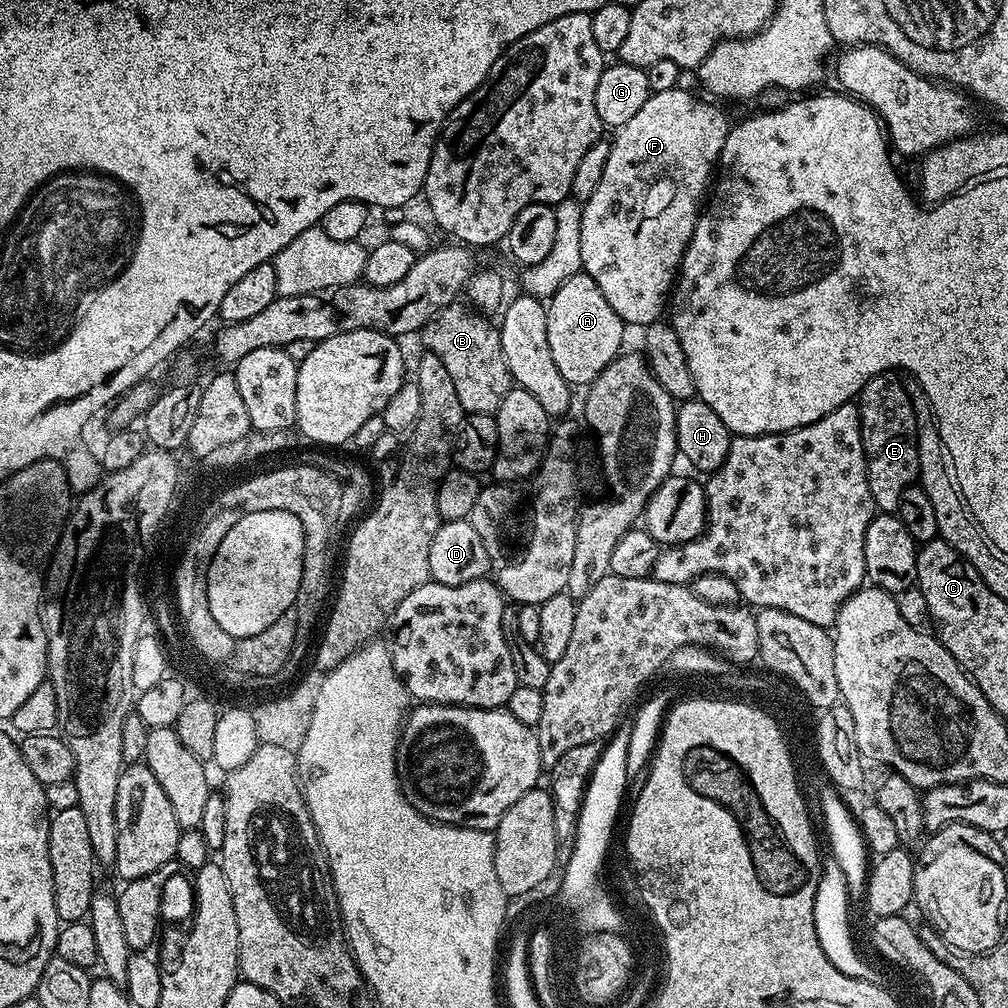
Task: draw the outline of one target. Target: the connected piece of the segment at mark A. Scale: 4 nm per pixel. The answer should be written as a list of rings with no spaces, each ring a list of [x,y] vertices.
[[[581,270],[566,278],[562,286],[547,301],[546,338],[550,338],[550,355],[554,358],[562,378],[573,386],[587,386],[598,374],[621,355],[624,344],[624,319],[614,314],[614,306],[606,302],[606,294],[598,290],[598,282]]]

